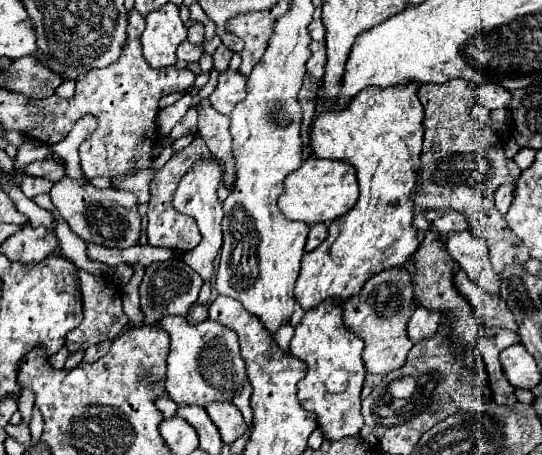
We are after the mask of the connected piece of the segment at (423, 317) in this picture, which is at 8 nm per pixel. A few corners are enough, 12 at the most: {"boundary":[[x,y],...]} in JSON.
{"boundary":[[417,305],[407,333],[413,341],[437,331],[441,315]]}

